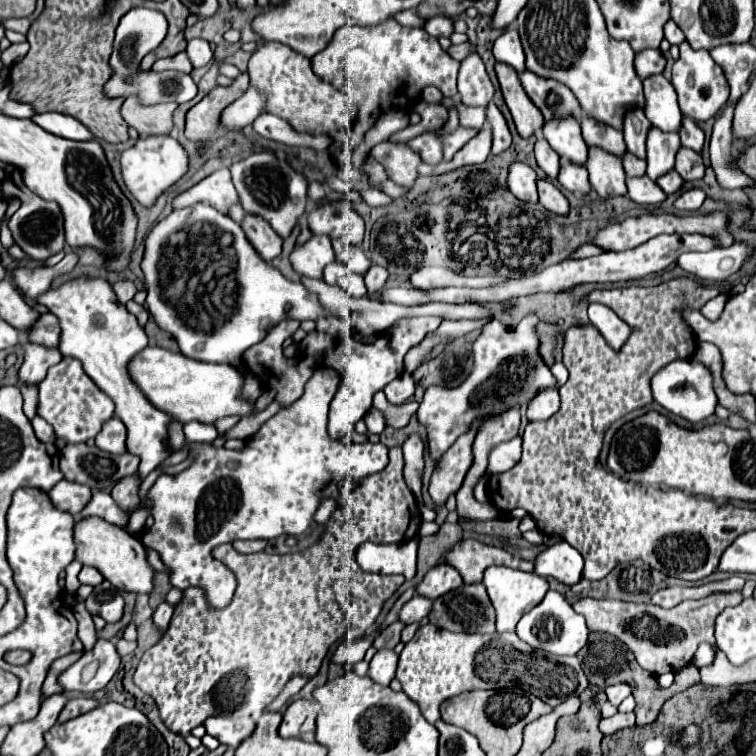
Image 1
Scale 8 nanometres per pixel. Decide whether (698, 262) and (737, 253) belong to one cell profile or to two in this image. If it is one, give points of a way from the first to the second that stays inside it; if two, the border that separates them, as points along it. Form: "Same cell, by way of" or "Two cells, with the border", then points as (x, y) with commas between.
Same cell, by way of (718, 255)

